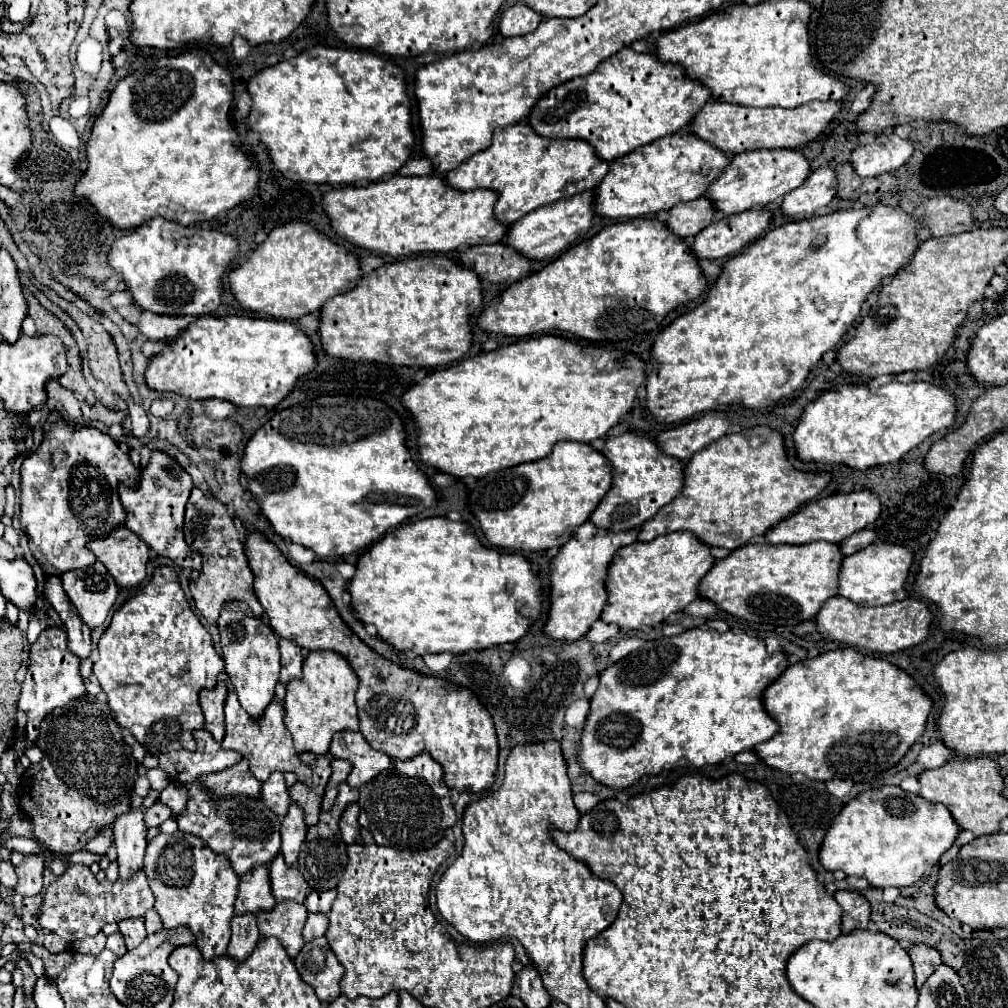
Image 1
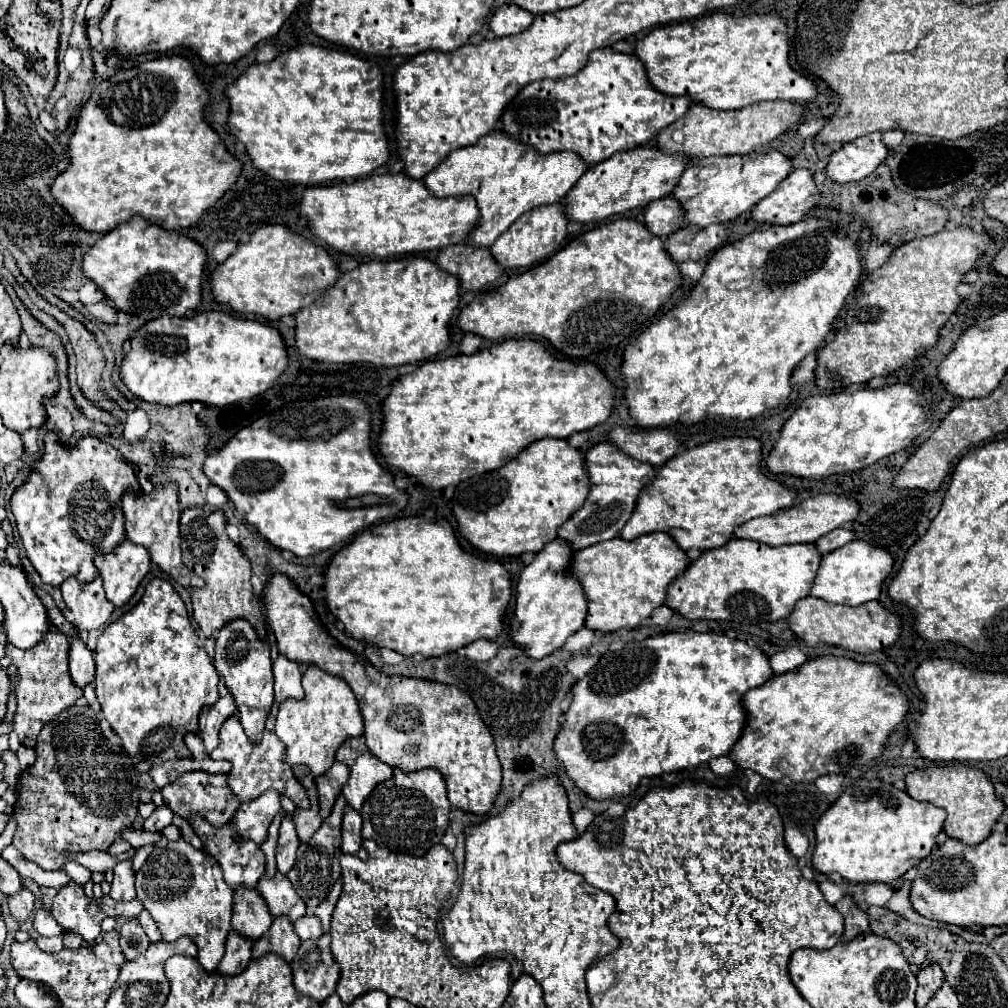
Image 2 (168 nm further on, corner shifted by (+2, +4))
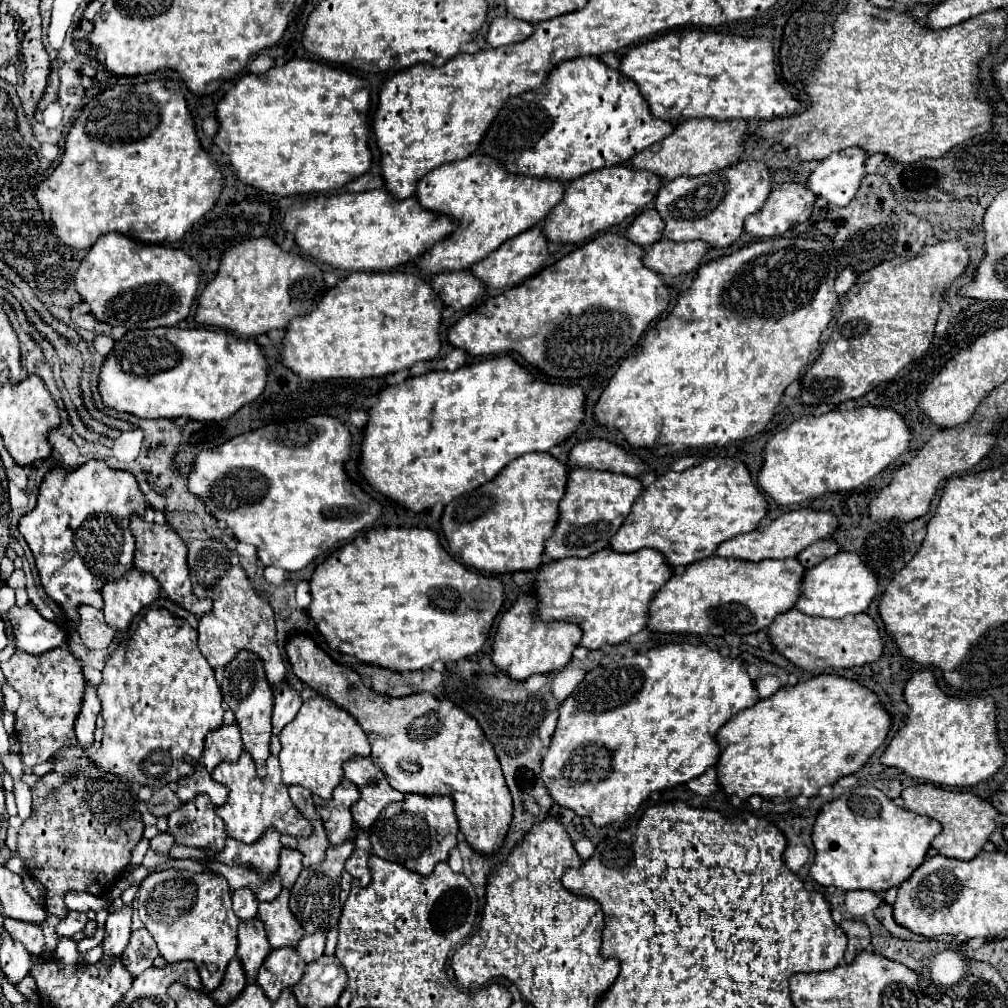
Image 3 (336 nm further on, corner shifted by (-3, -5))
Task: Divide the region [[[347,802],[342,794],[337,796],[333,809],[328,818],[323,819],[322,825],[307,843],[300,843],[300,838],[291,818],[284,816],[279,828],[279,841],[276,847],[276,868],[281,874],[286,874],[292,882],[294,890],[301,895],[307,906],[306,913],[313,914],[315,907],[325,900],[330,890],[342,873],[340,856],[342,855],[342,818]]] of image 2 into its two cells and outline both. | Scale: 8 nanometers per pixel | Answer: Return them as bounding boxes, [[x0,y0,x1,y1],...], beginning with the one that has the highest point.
[[286,794,347,914],[276,816,300,874]]

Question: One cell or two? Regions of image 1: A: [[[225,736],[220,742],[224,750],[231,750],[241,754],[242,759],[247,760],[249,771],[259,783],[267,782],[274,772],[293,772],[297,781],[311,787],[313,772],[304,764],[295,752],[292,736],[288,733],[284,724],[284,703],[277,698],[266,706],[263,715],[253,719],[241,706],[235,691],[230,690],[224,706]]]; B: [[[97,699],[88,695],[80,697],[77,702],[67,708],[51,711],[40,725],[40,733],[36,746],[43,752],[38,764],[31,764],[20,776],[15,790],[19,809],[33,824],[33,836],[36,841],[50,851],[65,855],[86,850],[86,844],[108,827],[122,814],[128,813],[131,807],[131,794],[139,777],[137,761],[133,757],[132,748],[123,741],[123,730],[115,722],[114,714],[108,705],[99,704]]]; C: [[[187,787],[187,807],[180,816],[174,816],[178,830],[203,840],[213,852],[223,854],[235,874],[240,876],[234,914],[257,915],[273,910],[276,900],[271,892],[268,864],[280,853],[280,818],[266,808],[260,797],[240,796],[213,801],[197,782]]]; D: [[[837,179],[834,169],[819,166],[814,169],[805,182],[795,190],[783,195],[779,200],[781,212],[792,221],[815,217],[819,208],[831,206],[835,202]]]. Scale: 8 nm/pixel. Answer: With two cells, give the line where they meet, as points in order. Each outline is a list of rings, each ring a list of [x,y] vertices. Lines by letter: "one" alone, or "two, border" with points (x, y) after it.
A: one
B: one
C: two, border (267, 867), (265, 865), (256, 865), (240, 877)
D: one

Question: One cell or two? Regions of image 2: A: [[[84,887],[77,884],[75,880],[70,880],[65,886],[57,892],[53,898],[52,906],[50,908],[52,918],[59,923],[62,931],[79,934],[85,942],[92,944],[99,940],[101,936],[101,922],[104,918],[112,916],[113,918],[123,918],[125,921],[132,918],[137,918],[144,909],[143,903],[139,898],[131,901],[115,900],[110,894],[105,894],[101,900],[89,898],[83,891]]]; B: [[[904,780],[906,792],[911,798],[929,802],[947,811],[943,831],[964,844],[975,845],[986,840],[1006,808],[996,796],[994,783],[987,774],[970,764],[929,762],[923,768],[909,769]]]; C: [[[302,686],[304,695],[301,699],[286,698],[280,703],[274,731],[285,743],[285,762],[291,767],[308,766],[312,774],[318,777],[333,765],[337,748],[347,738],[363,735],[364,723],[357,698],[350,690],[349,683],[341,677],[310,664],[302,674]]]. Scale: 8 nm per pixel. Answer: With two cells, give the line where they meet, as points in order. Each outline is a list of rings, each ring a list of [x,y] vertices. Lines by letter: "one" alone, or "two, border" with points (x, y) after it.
A: one
B: one
C: one

